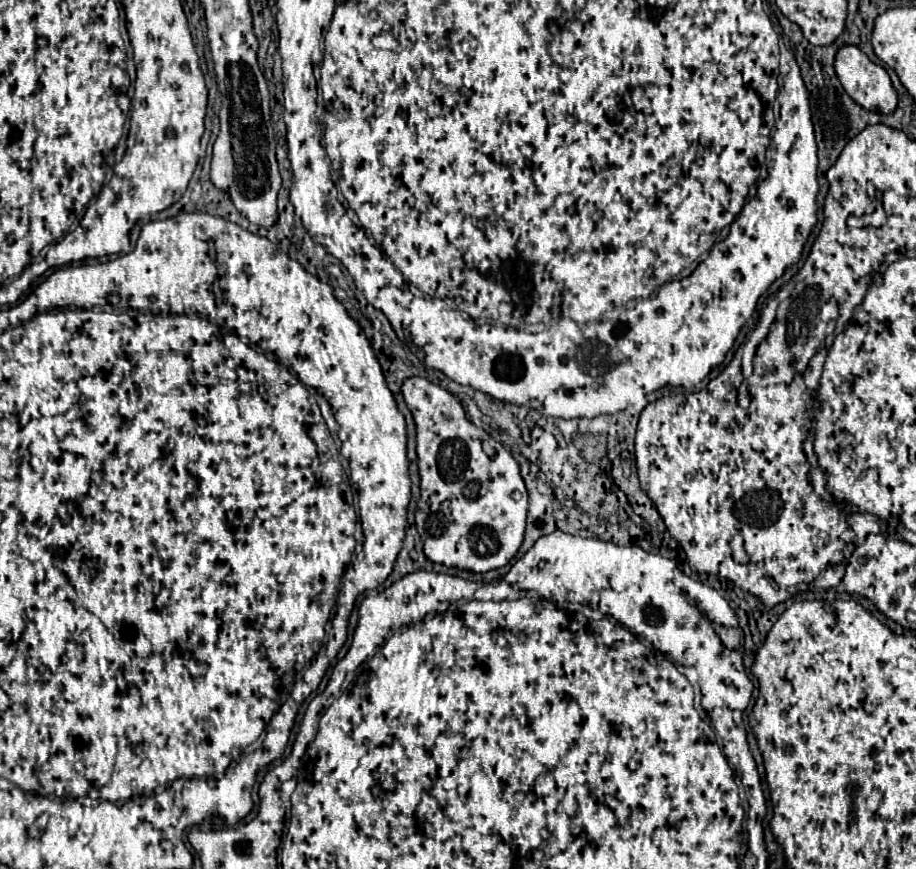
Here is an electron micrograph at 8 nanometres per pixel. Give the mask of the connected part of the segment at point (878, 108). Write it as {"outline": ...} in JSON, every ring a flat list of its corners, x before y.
{"outline":[[848,45,848,47,842,47,836,53,836,75,838,75,838,81,842,83,844,91,862,109,874,111,874,113,884,113,884,115,888,115,888,113,892,113,896,109,896,99,898,97,896,97,896,91,892,87,892,81,890,81,886,69,872,63,858,47]]}

